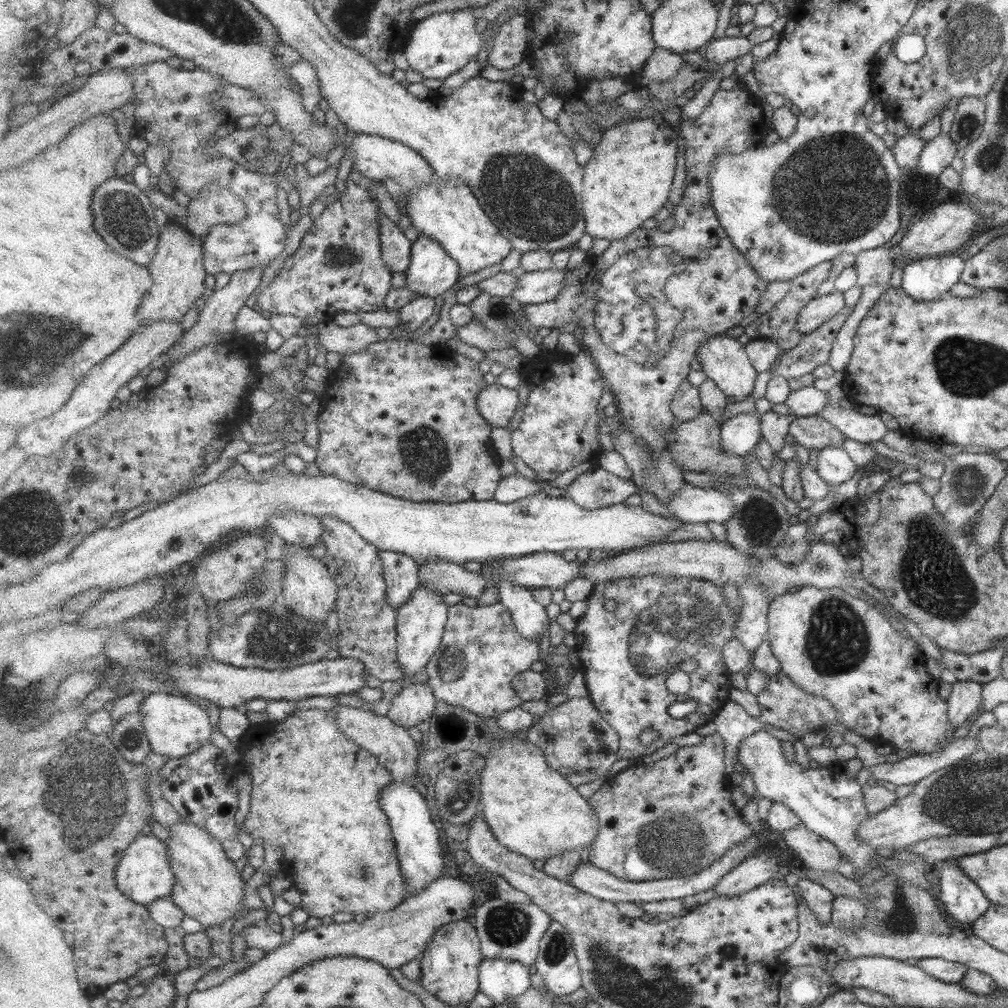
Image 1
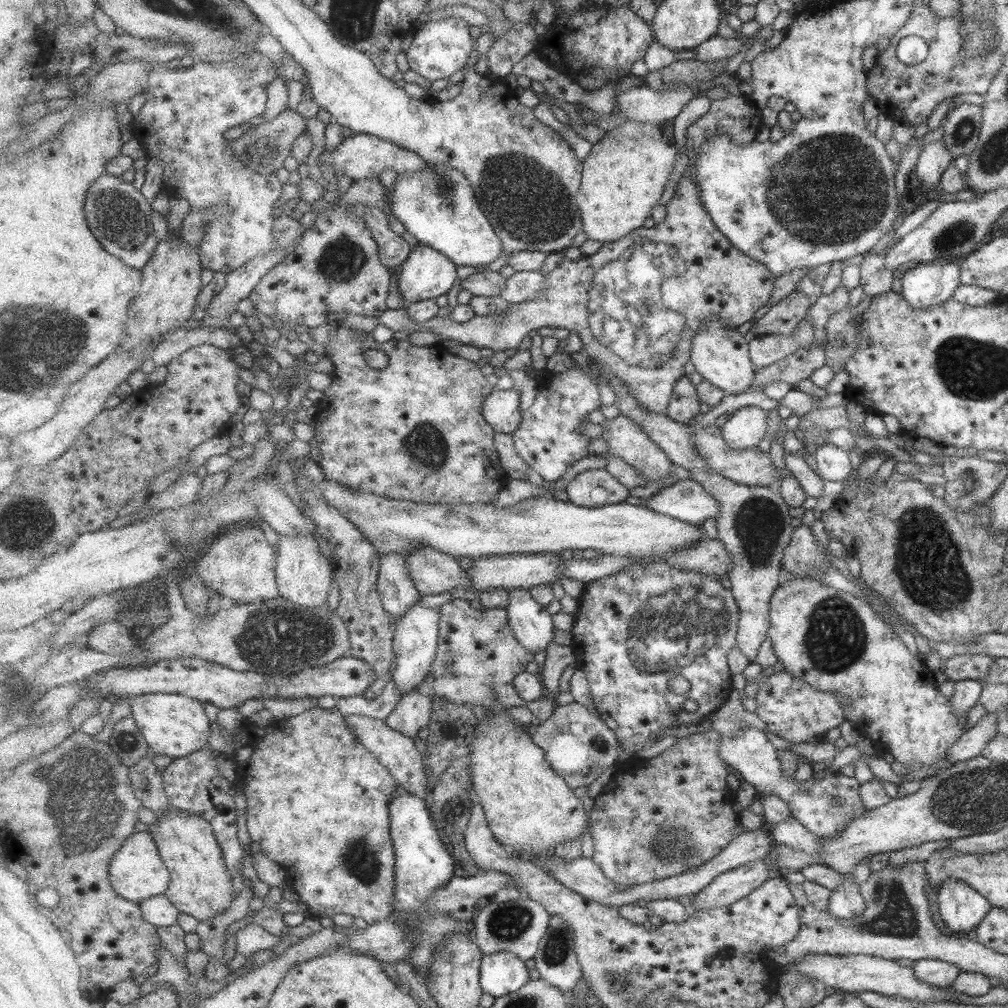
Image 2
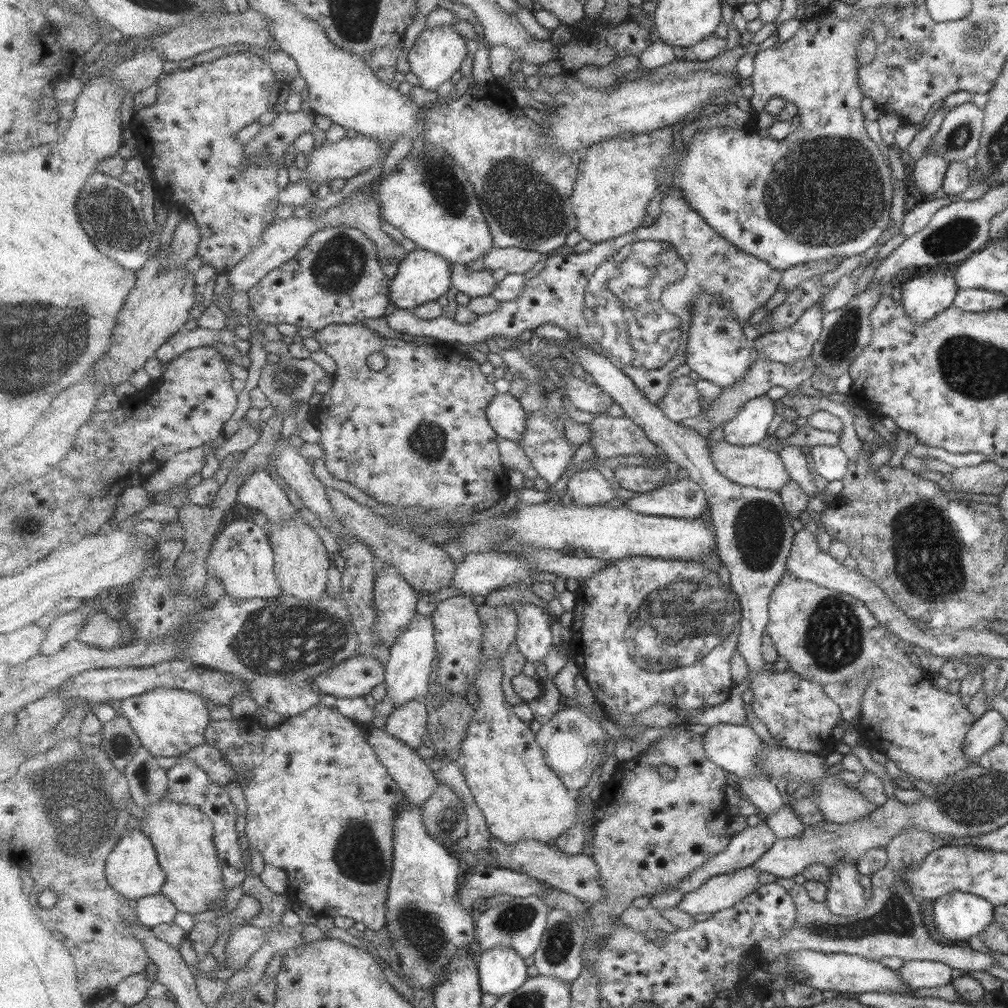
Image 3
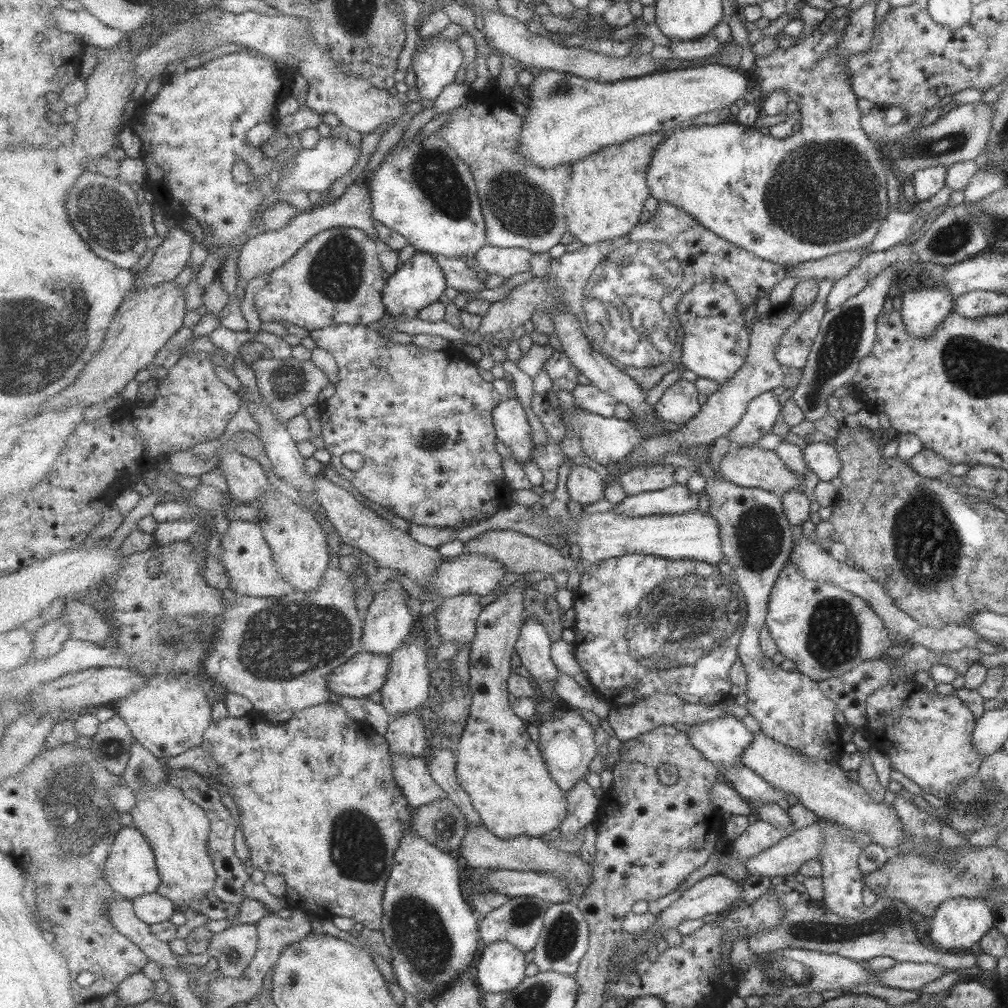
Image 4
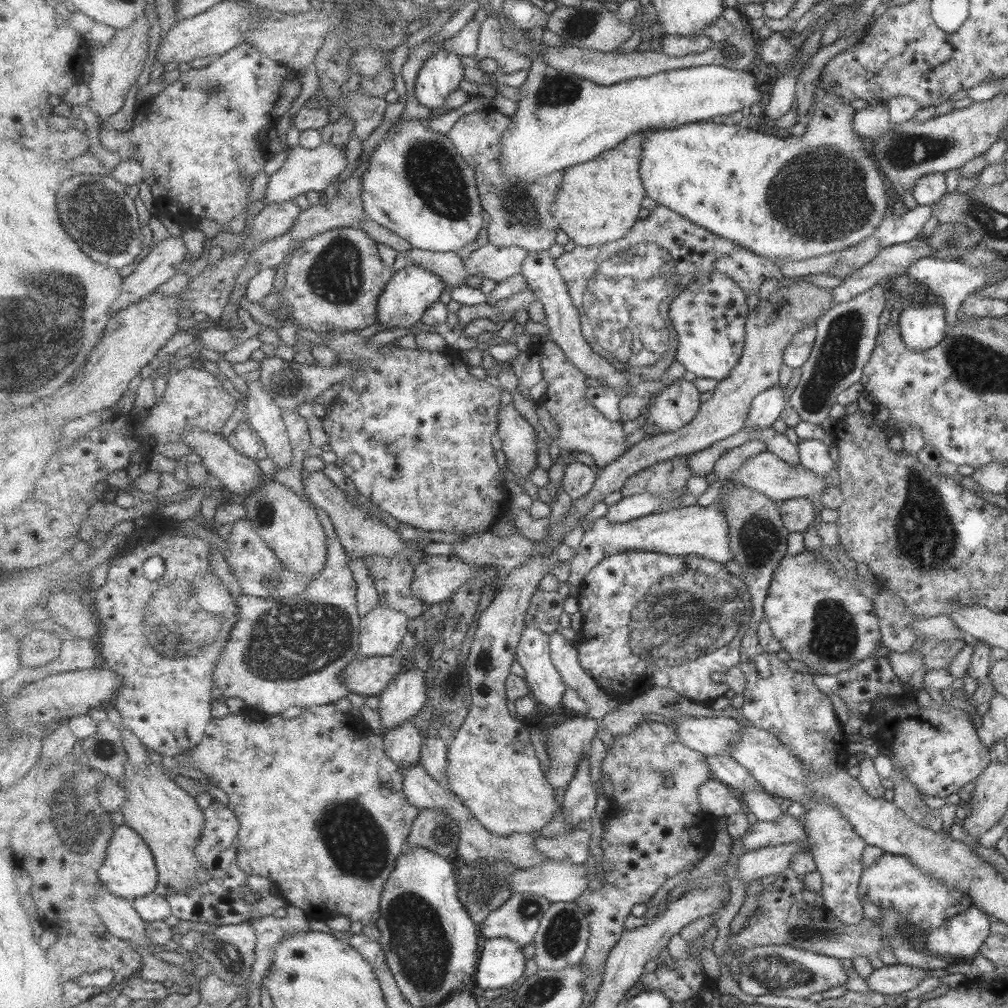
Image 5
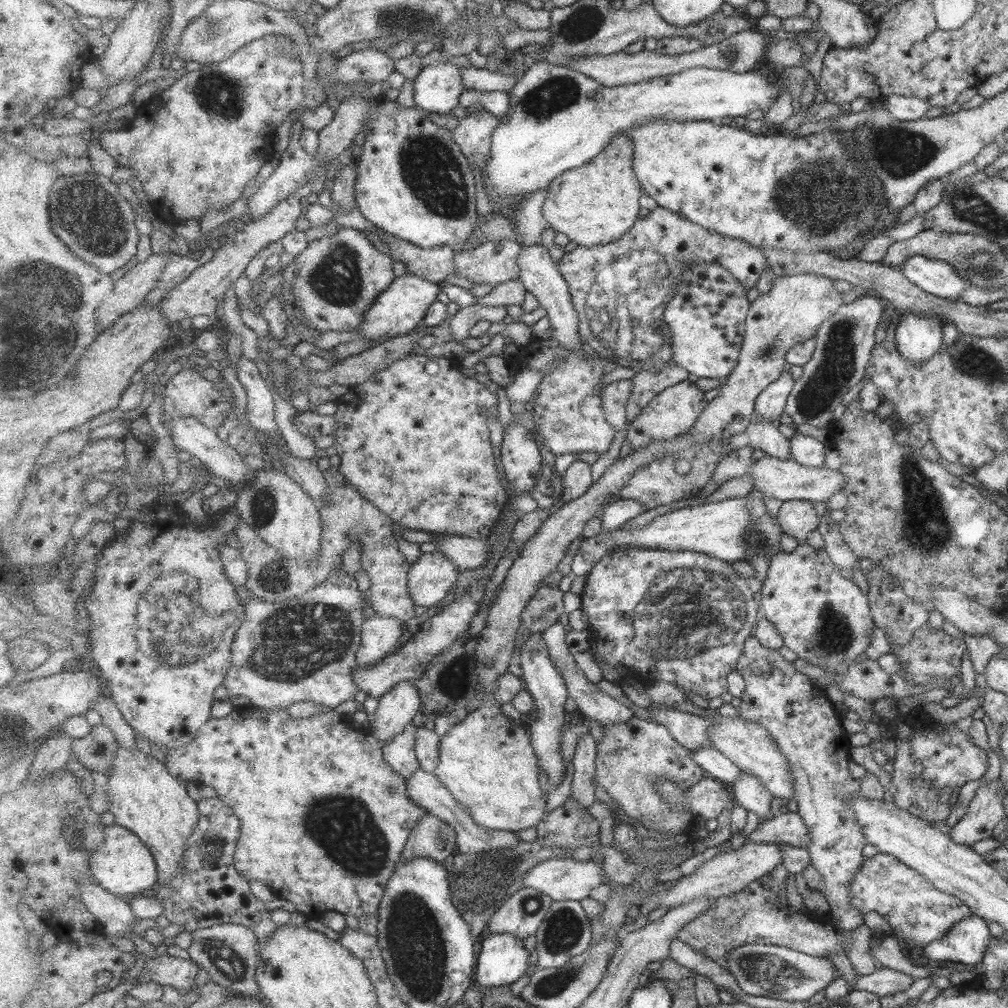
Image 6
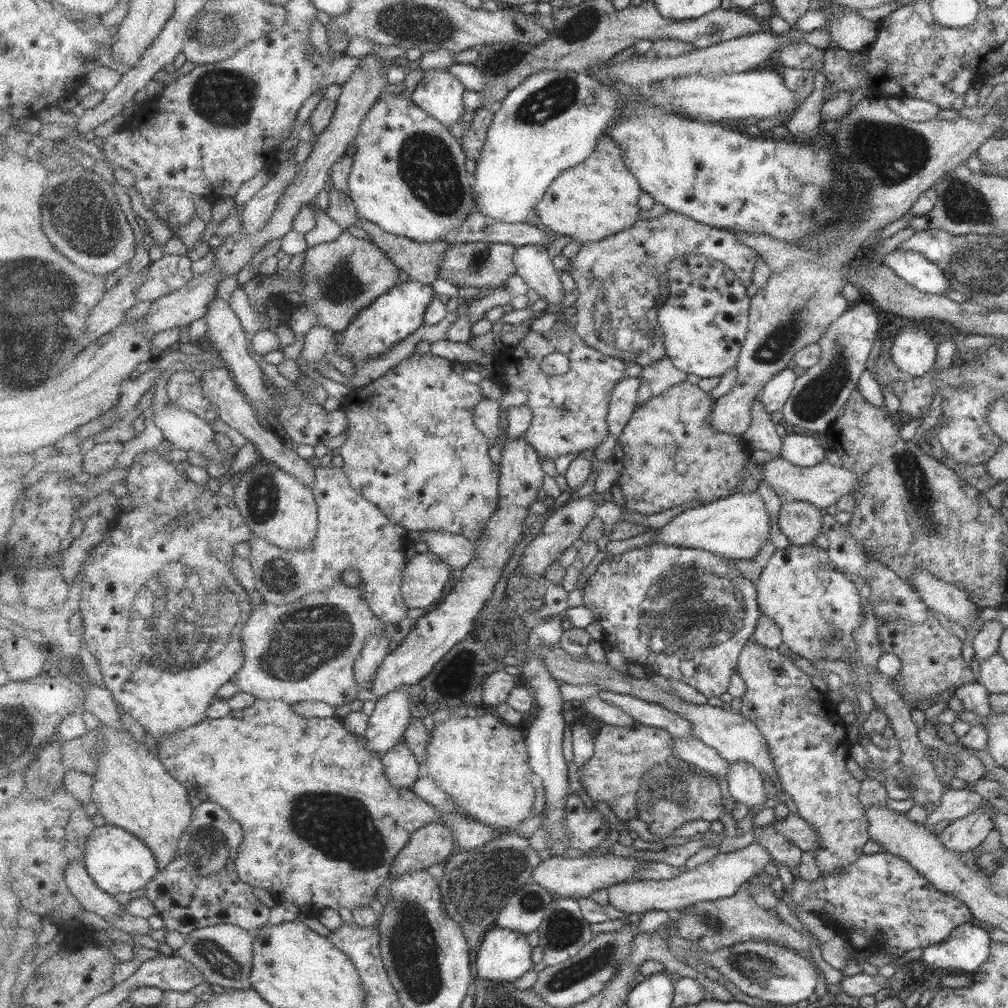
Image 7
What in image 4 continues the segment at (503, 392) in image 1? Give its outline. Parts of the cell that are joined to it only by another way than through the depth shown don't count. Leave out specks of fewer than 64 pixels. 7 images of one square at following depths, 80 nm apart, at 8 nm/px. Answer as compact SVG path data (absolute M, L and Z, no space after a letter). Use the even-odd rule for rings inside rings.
M515 397L505 398L494 410L494 422L499 440L512 450L512 458L520 466L532 461L535 444L521 401Z

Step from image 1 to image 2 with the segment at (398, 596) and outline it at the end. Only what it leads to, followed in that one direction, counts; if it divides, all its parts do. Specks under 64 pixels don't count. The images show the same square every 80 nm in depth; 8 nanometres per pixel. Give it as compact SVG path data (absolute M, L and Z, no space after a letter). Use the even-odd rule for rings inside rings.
M401 553L382 554L379 591L384 609L392 615L396 626L398 618L406 615L421 600L422 594L416 589L416 582L409 574L405 557Z

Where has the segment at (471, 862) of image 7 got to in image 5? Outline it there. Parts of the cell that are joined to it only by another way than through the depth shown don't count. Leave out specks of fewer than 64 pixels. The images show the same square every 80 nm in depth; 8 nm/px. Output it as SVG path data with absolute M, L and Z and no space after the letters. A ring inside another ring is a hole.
M584 827L559 838L538 836L534 841L538 851L551 861L571 859L574 863L583 865L589 858L589 842L591 842L589 834L589 829ZM484 858L473 864L467 864L460 859L457 859L457 862L455 862L454 871L458 880L459 900L467 909L474 923L481 928L487 917L501 908L514 895L515 892L509 884L508 878L517 868L507 861L498 861L494 858Z

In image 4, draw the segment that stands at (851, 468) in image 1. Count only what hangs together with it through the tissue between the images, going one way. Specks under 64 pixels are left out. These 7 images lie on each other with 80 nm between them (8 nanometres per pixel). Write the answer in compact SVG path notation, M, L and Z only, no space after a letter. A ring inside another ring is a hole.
M808 440L802 455L806 470L809 469L818 480L830 481L840 473L841 460L838 452L831 448L831 443L823 444L823 440L812 443Z

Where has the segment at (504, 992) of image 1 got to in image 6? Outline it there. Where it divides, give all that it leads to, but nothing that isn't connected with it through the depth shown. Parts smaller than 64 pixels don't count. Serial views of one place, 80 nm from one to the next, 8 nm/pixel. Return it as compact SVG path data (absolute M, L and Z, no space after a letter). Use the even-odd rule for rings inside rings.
M511 933L486 934L475 974L481 988L507 987L527 974L529 952L523 941Z

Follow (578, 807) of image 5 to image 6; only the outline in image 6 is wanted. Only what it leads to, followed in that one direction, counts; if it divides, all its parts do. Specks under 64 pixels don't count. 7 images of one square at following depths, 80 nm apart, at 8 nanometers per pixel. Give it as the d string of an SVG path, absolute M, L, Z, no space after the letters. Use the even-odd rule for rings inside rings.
M585 734L577 744L575 758L572 760L574 773L570 798L586 810L597 801L594 785L597 757L598 741L591 734Z

